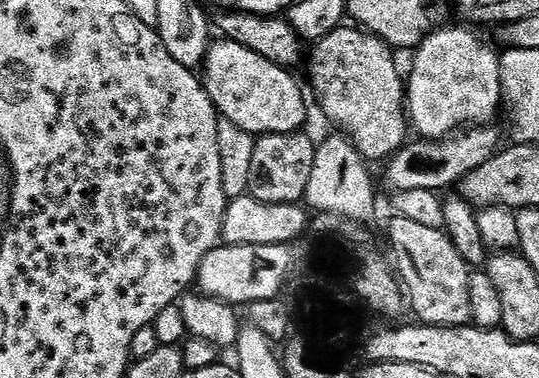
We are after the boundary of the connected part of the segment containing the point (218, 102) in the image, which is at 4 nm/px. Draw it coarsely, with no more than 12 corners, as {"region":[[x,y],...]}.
{"region":[[214,40],[203,84],[218,114],[254,135],[296,133],[293,75]]}

